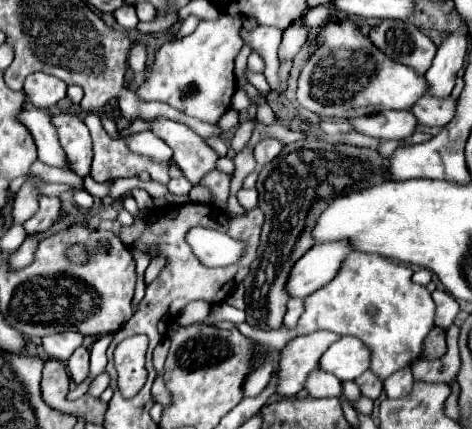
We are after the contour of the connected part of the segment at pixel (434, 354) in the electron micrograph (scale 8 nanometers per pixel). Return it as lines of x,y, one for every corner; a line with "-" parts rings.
435,326
433,332
429,332
429,336
425,338
425,348
421,352
423,360
437,360
445,354
445,330

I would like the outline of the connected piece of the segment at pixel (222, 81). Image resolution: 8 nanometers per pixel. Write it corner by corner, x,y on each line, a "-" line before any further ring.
221,14
217,20
203,20
197,30
179,40
167,40
155,56
153,72
135,90
135,94
149,102
159,100
177,108
179,112
197,118
201,122
217,124
223,112
229,108
229,92
235,92
233,60
243,46
239,36
241,20
239,16

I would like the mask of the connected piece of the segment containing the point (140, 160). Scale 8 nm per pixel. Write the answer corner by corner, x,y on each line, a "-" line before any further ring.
89,112
85,116
85,124
91,132
93,138
93,164
91,164
91,178
95,182
107,182
107,180
115,180
115,178
127,178
127,176
137,176
139,172
147,170
151,174
153,180
167,184
169,182
169,162
163,164
155,164
139,154
133,154
123,138
111,138
97,112

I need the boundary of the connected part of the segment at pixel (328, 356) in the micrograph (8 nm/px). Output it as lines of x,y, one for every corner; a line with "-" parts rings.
341,336
333,342
319,360
325,372
335,374
339,380
355,380
369,368
369,350
353,336

